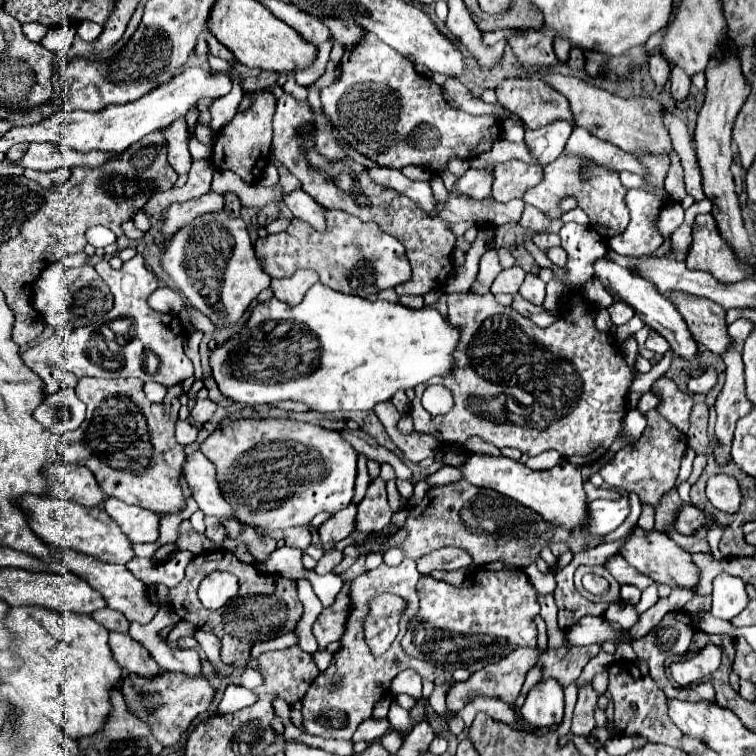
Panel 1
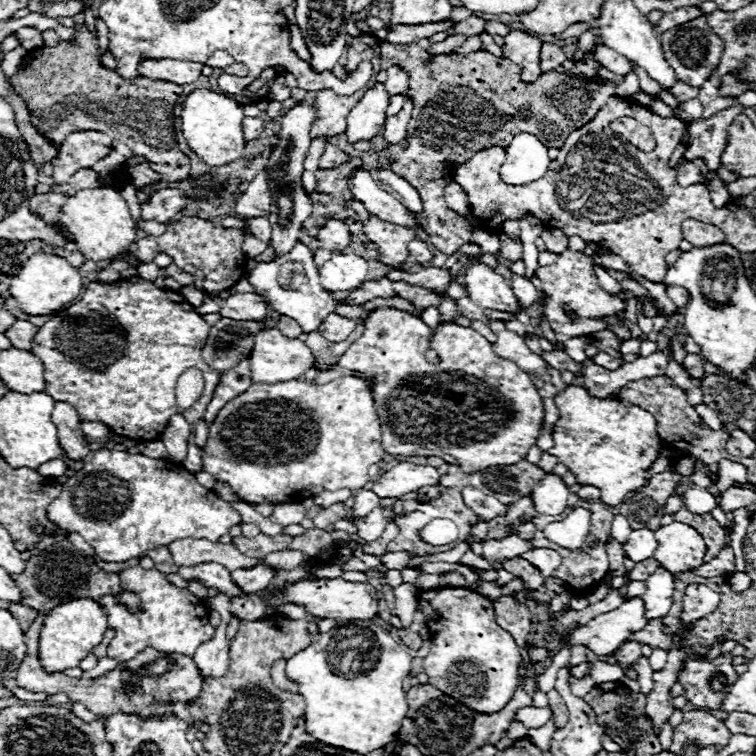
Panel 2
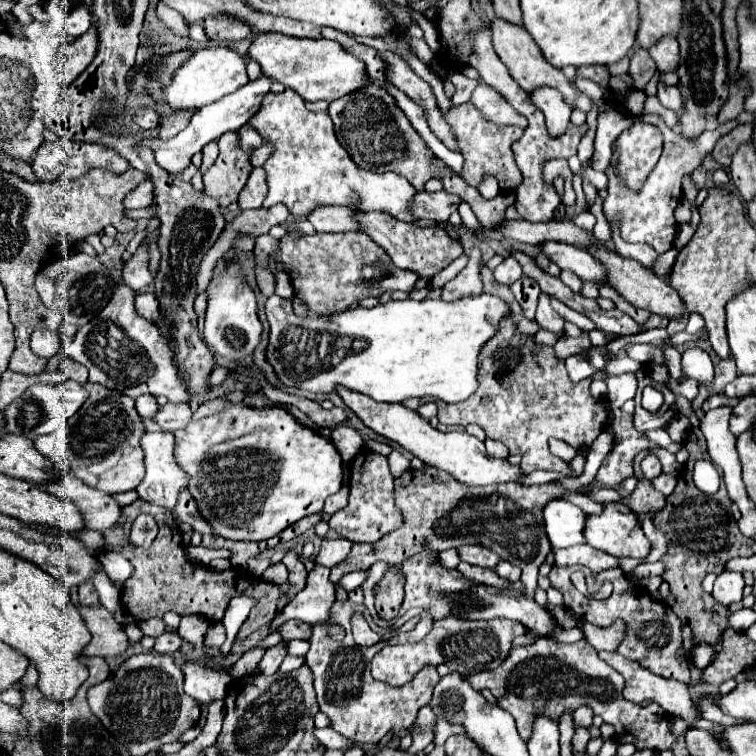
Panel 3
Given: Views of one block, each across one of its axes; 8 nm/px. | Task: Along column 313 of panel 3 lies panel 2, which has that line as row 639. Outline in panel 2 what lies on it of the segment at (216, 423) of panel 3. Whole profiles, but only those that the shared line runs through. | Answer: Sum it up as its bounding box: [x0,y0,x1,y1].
[418,586,522,714]

